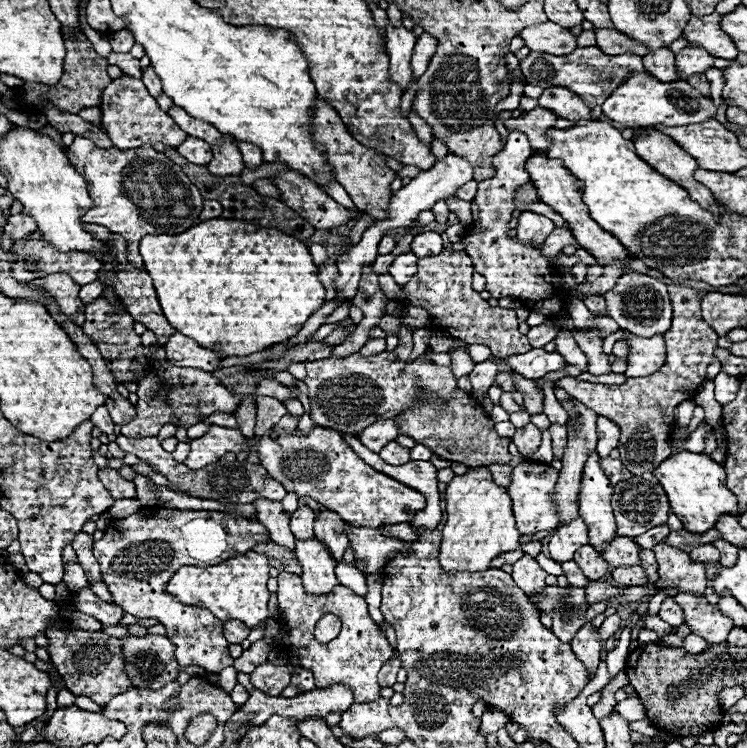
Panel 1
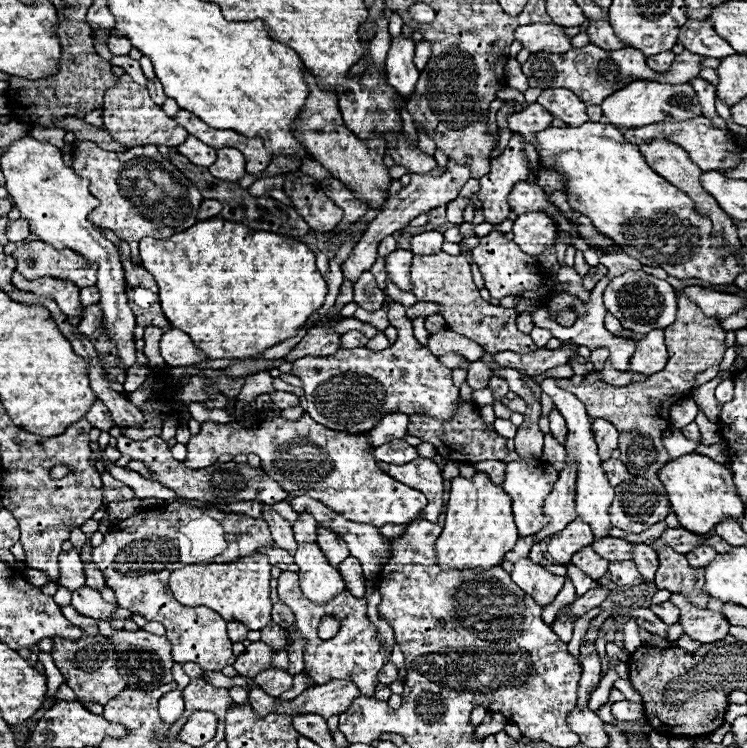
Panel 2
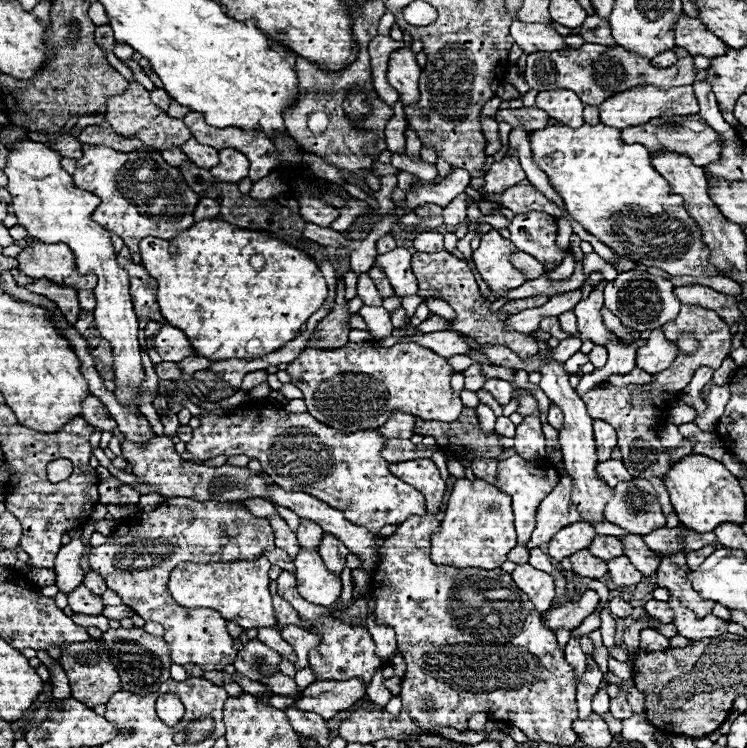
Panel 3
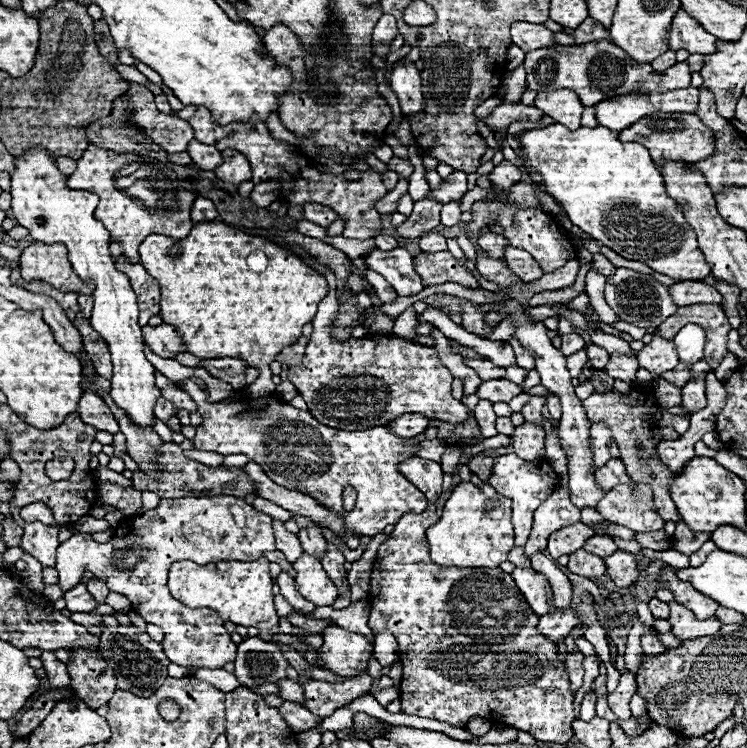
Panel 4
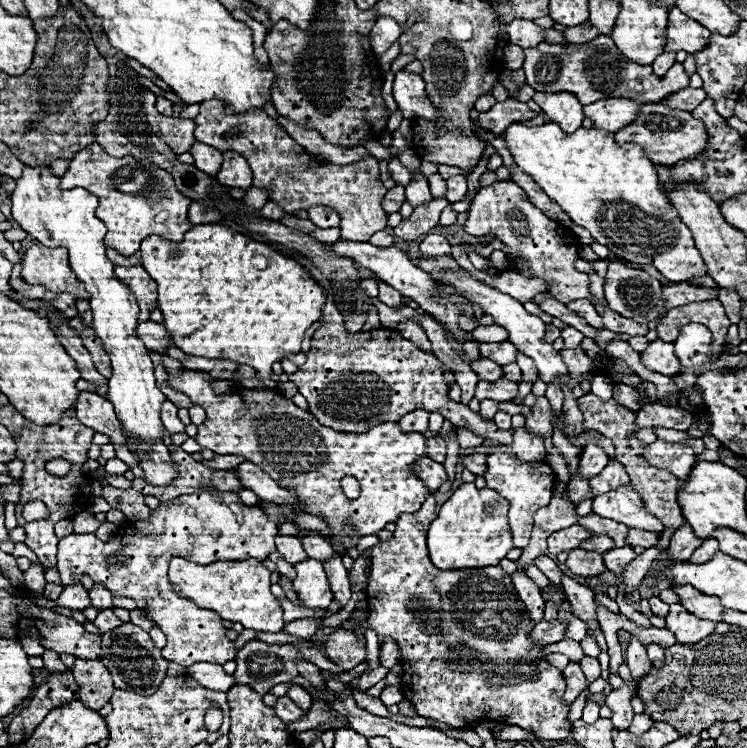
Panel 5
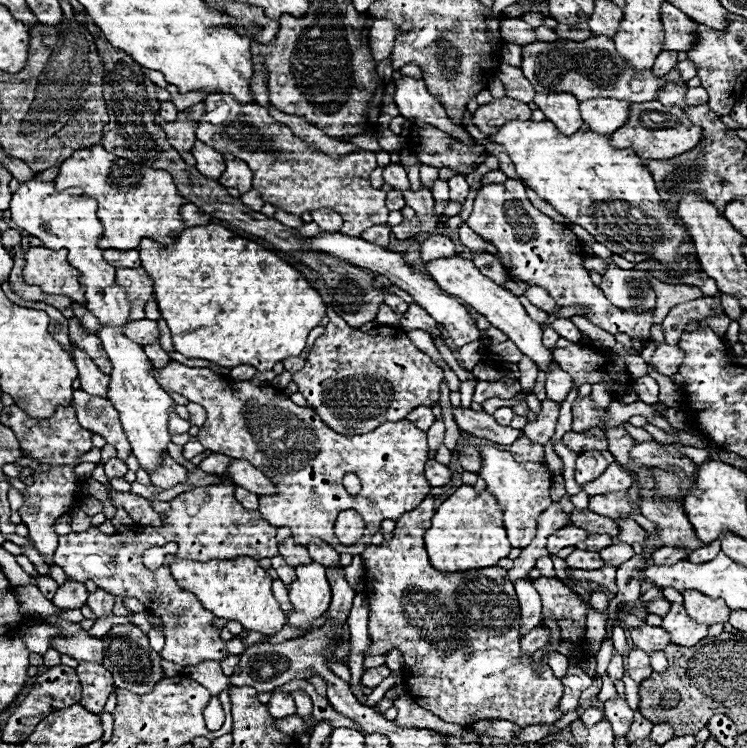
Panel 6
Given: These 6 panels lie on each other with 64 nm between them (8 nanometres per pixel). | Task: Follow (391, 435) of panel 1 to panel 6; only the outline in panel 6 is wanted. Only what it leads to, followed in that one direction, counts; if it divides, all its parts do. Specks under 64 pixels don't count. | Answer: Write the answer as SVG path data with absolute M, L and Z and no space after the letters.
M420 406L416 410L412 410L406 420L412 420L412 424L416 424L416 428L420 430L428 430L434 424L434 414L430 406Z

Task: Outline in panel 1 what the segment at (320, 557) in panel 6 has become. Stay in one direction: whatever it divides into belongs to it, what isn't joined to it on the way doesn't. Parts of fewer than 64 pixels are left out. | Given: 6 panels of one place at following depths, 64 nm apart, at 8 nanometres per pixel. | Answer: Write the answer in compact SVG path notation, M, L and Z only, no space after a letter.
M298 508L294 514L292 514L292 522L290 522L290 528L294 532L294 536L298 540L310 540L314 538L314 532L312 532L312 524L314 524L314 512L310 508Z

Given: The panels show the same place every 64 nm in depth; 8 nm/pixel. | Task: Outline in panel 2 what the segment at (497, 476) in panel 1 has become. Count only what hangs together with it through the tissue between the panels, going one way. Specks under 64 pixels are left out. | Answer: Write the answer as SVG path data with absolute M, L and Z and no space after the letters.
M484 460L484 462L476 462L474 468L476 468L476 472L488 474L488 478L490 478L494 484L502 484L502 482L504 482L504 462Z

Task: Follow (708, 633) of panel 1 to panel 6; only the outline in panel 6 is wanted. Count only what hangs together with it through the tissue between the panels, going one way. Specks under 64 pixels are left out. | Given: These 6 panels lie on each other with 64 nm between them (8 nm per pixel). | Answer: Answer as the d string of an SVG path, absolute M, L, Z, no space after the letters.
M672 604L670 612L662 618L662 628L670 634L672 644L692 646L708 636L708 626L696 624L682 604Z

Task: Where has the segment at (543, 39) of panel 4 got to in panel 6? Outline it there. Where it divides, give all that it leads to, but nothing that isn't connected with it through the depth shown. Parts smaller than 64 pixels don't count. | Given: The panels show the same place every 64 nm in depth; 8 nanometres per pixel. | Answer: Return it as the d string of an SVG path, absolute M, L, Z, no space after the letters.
M502 18L502 20L500 20L500 32L502 32L504 42L510 42L510 44L524 46L524 44L536 42L536 38L534 38L534 28L528 26L528 24L526 24L524 20L520 20L520 18Z

